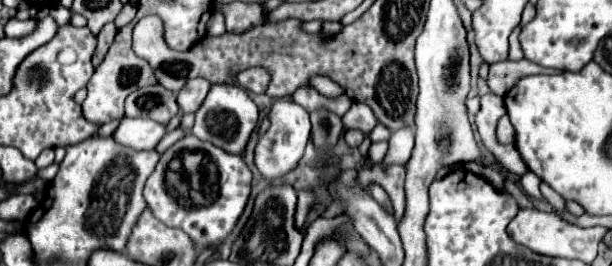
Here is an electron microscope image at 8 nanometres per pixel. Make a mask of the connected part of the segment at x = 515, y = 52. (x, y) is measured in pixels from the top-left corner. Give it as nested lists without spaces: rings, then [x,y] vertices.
[[[520,25],[510,33],[510,51],[508,51],[510,61],[520,61],[522,59],[522,49],[518,45],[518,33],[520,33]]]

